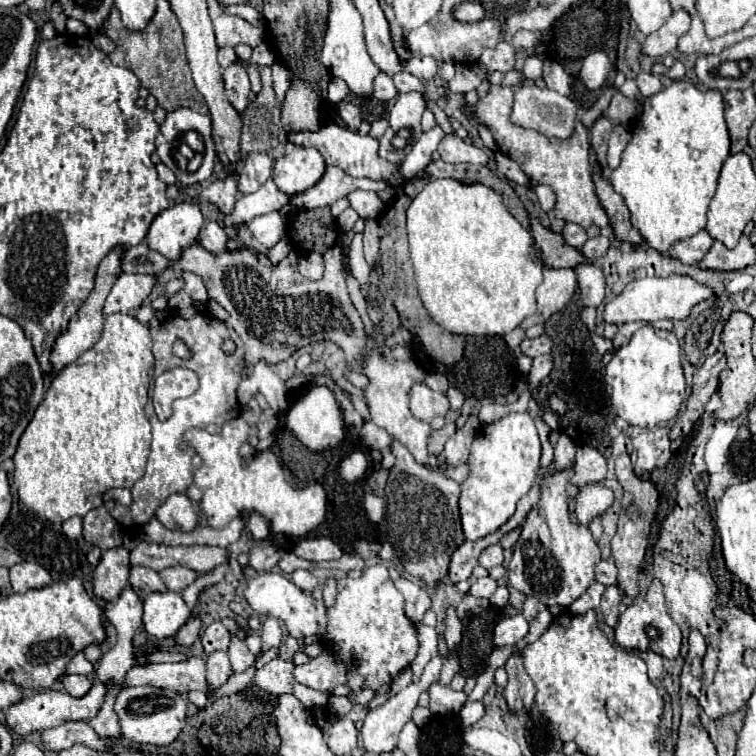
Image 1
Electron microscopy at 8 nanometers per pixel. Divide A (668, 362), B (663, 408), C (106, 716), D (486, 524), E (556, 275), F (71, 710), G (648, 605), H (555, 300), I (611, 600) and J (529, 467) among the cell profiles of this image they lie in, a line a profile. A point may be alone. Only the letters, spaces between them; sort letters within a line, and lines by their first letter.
A B
C
D J
E H
F
G
I

